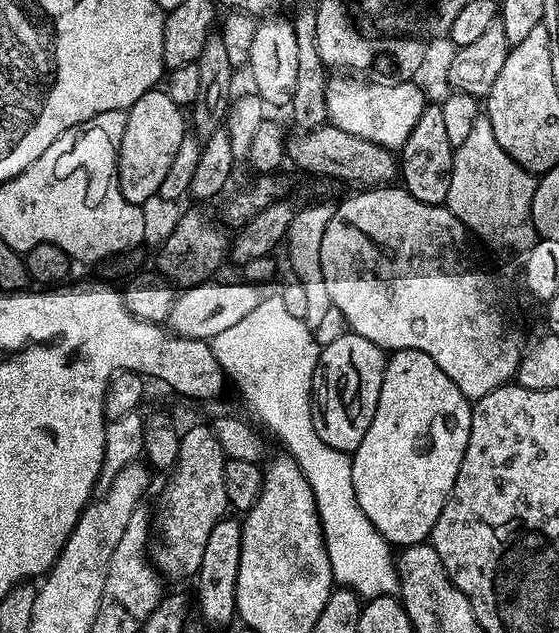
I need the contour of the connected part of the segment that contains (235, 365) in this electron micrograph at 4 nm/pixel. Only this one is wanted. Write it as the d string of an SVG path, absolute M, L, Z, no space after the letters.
M267 295L261 303L257 303L254 311L245 315L245 319L240 319L234 327L221 331L221 335L211 338L209 344L217 363L223 369L224 378L230 384L231 381L235 384L236 391L251 408L250 416L287 448L284 450L299 464L305 479L309 479L309 487L313 487L319 522L323 528L323 542L327 547L332 578L340 586L358 593L363 599L398 594L399 572L395 570L396 558L393 556L392 546L375 530L373 523L369 523L365 511L361 511L361 503L357 503L357 491L353 491L352 454L337 451L337 447L329 447L329 443L324 443L313 427L311 384L319 362L320 350L313 330L305 321L289 315L278 295Z

